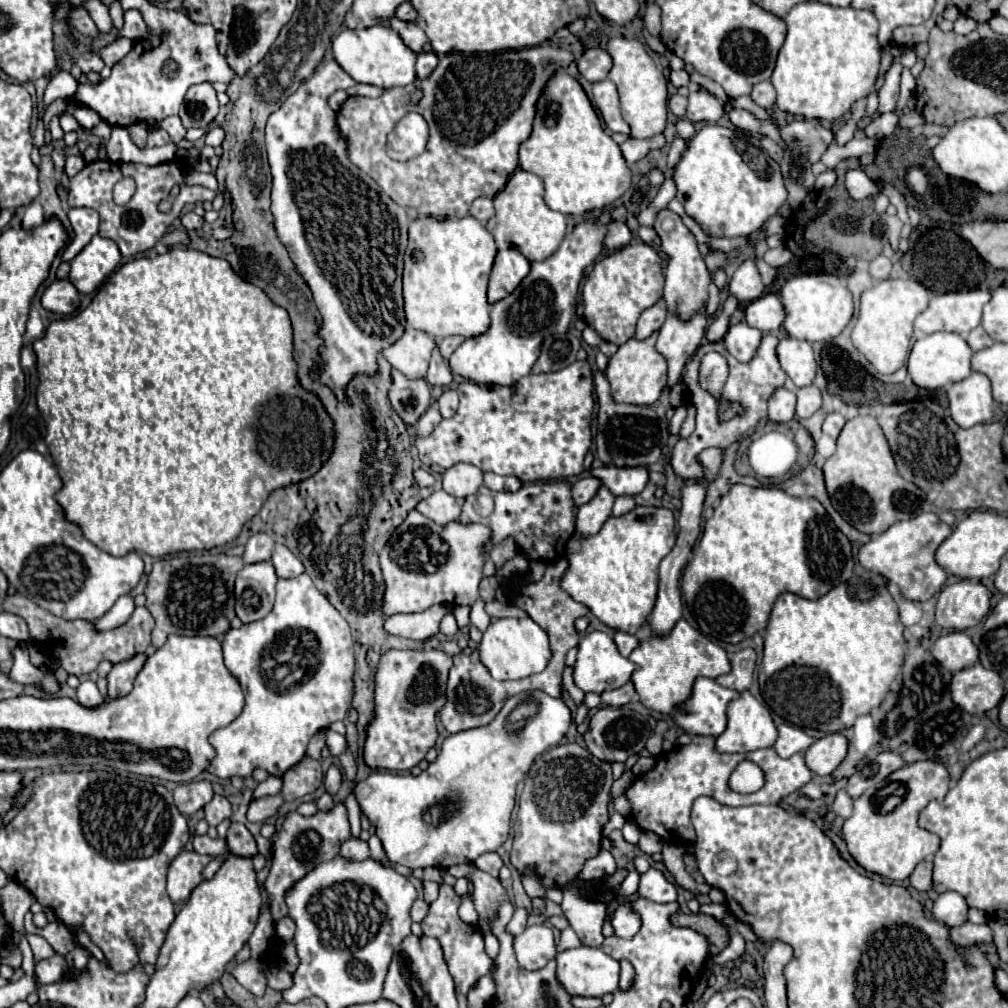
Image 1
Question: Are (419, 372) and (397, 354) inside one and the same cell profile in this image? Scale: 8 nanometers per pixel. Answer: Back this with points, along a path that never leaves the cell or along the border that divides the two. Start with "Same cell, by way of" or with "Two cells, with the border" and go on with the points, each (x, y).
Same cell, by way of (407, 366)

